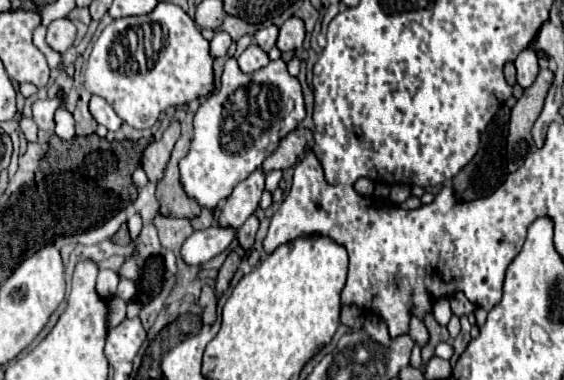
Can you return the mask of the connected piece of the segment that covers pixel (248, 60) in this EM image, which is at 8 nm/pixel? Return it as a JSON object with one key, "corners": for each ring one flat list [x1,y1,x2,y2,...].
{"corners":[[249,45,249,47,239,55,239,59,237,59,237,63,239,63,239,67,241,67,243,73,253,73,253,71,265,67,269,61,271,61,269,55,267,55,261,47,257,47,257,45]]}

